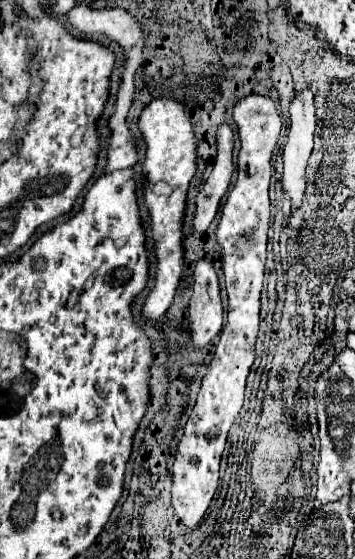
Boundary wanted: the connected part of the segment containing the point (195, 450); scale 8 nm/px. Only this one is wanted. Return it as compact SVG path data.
M248 94L240 98L234 106L232 116L242 142L238 154L238 178L222 206L222 218L216 230L216 240L222 252L222 272L228 290L226 326L220 332L220 342L216 346L208 372L202 378L196 406L184 426L172 464L172 506L176 516L188 528L194 528L202 520L218 488L218 468L226 436L236 414L242 408L246 378L254 362L254 344L260 322L260 290L264 284L264 262L270 222L270 162L282 128L274 100L262 94Z

